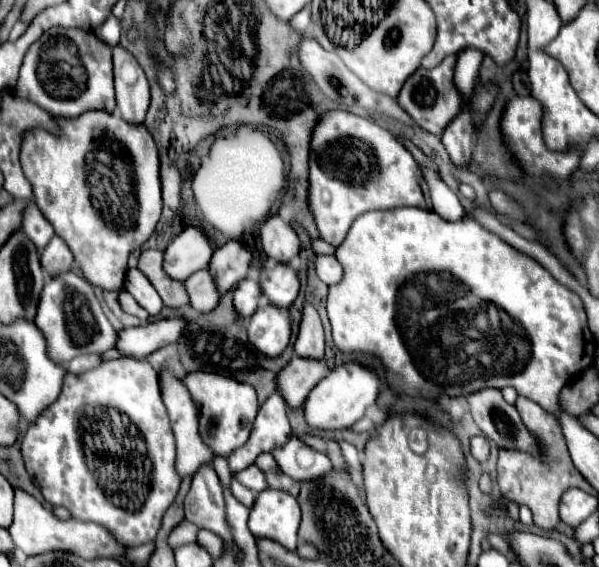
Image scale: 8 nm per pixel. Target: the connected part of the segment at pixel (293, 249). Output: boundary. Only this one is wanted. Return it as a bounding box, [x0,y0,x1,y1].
[260,215,300,263]

